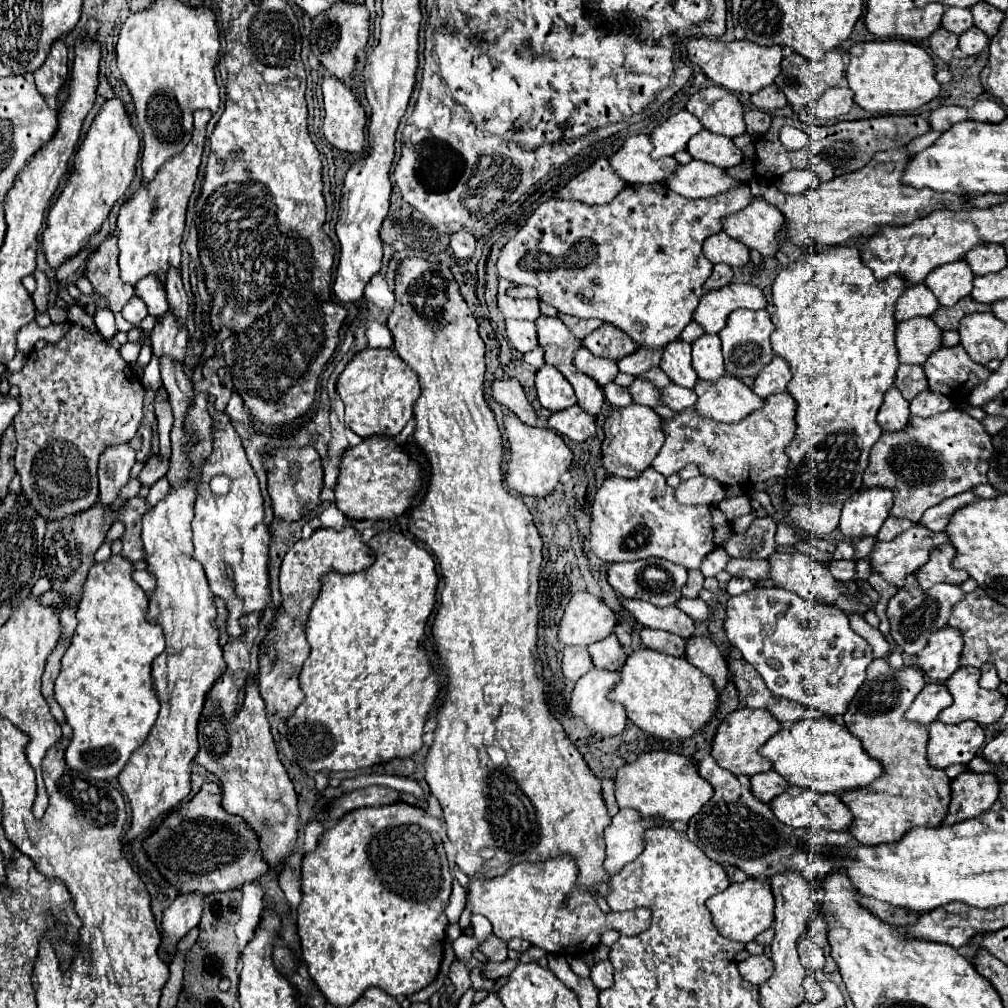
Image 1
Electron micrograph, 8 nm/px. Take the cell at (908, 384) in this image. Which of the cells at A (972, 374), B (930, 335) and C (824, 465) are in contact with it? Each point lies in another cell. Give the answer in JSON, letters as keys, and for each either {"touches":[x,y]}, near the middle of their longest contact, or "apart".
{"A":{"touches":[925,376]},"B":{"touches":[911,363]},"C":{"touches":[895,374]}}

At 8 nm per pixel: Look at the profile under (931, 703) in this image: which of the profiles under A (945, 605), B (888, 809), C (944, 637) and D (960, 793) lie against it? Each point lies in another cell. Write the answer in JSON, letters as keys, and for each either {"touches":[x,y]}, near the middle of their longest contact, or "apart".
{"A":"apart","B":{"touches":[909,707]},"C":{"touches":[936,681]},"D":"apart"}

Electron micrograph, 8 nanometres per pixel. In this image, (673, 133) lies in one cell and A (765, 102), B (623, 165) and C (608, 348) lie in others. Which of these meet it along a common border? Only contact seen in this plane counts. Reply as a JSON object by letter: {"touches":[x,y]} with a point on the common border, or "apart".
{"A":"apart","B":{"touches":[652,150]},"C":"apart"}

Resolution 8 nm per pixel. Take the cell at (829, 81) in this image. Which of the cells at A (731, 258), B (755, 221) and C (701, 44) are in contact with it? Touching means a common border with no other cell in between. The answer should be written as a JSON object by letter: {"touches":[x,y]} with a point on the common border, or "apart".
{"A":"apart","B":"apart","C":{"touches":[780,70]}}

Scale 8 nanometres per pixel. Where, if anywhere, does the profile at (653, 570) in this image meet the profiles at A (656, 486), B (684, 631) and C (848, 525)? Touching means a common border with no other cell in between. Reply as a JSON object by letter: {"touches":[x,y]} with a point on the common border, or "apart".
{"A":{"touches":[652,556]},"B":{"touches":[648,601]},"C":"apart"}

